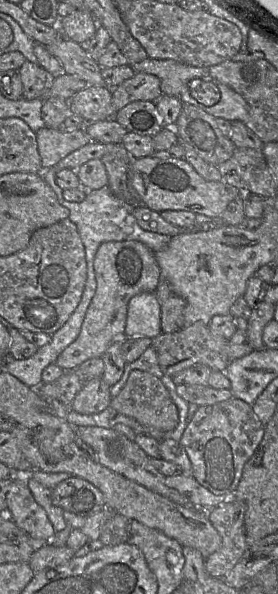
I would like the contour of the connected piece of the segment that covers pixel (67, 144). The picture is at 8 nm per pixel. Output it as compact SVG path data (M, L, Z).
M45 126L35 133L44 169L56 166L64 157L91 142L85 128L66 130Z

